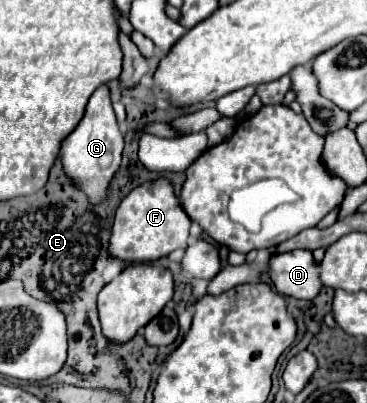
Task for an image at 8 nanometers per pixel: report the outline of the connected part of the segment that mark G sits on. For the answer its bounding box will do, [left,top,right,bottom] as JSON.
[60,84,124,204]

